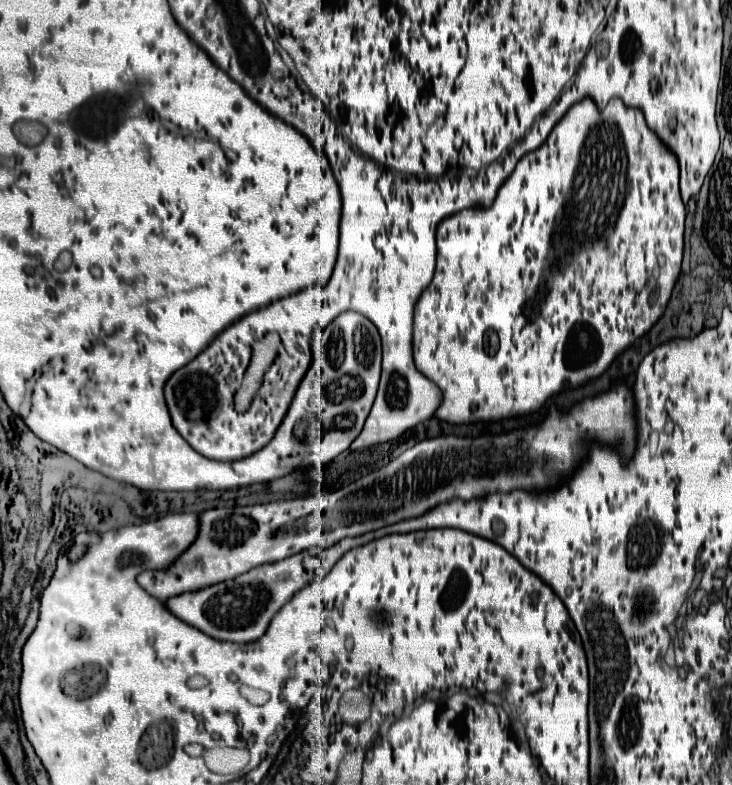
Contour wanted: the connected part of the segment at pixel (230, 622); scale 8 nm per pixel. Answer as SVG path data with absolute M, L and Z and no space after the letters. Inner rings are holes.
M296 554L286 560L264 564L252 568L246 574L240 574L232 580L200 588L196 592L184 592L166 602L166 606L184 622L196 626L204 634L216 640L228 642L254 642L258 640L274 614L306 584L314 580L314 570L304 568L304 556Z

